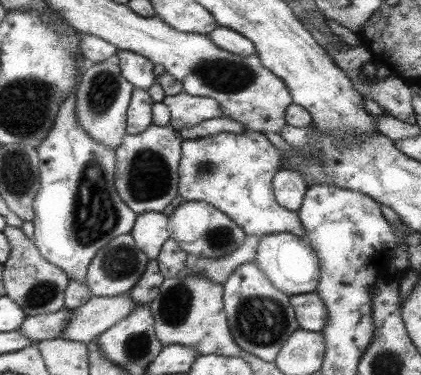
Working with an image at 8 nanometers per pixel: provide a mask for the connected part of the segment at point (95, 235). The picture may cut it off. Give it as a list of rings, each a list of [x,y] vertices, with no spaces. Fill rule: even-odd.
[[[68,91],[64,101],[60,101],[54,125],[48,135],[36,148],[39,167],[39,189],[32,202],[34,219],[33,244],[40,257],[57,266],[69,280],[85,284],[88,265],[96,252],[103,248],[112,238],[120,234],[129,234],[133,228],[136,214],[124,205],[114,189],[113,167],[115,162],[114,149],[92,141],[84,129],[78,125],[74,117],[74,91]]]

